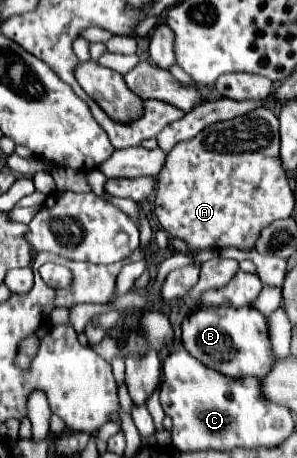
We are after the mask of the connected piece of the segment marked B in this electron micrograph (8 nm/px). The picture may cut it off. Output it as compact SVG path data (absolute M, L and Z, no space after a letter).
M198 307L182 321L182 345L194 359L232 379L264 379L276 361L268 341L266 317L256 307Z

